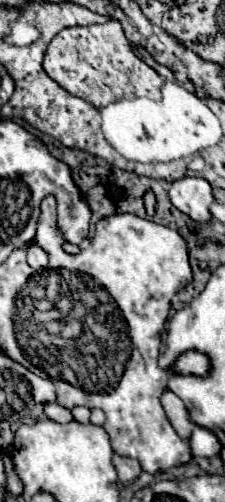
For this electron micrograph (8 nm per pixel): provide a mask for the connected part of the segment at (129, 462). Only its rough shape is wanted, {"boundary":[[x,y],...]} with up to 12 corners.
{"boundary":[[114,454],[114,468],[122,486],[140,472],[140,462]]}

